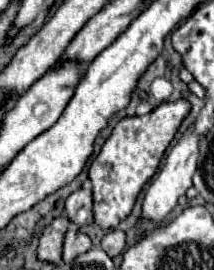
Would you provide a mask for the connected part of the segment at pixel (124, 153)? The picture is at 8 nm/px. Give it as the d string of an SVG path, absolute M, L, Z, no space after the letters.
M187 100L163 102L145 116L123 118L115 124L111 136L105 140L101 152L93 158L89 166L89 178L93 182L93 202L95 202L93 214L95 214L95 224L99 228L111 230L131 214L141 188L157 172L167 146L171 144L177 128L181 126L189 110L191 104Z

